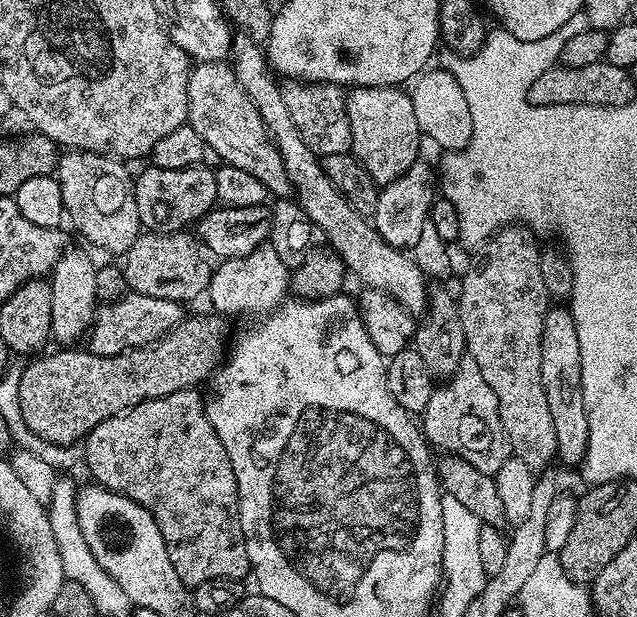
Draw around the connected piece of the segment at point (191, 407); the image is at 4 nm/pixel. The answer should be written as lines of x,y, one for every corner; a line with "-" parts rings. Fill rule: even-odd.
195,387
183,388
174,390
174,394
142,402
114,418
106,418
106,422
98,422
82,441
82,460
88,463
91,479
100,487
122,494
150,510
154,522
158,522
158,530
162,530
166,554
170,554
178,578
182,578
189,589
219,576
243,581
252,567
242,534
234,466
210,422
206,400
204,404
196,391

